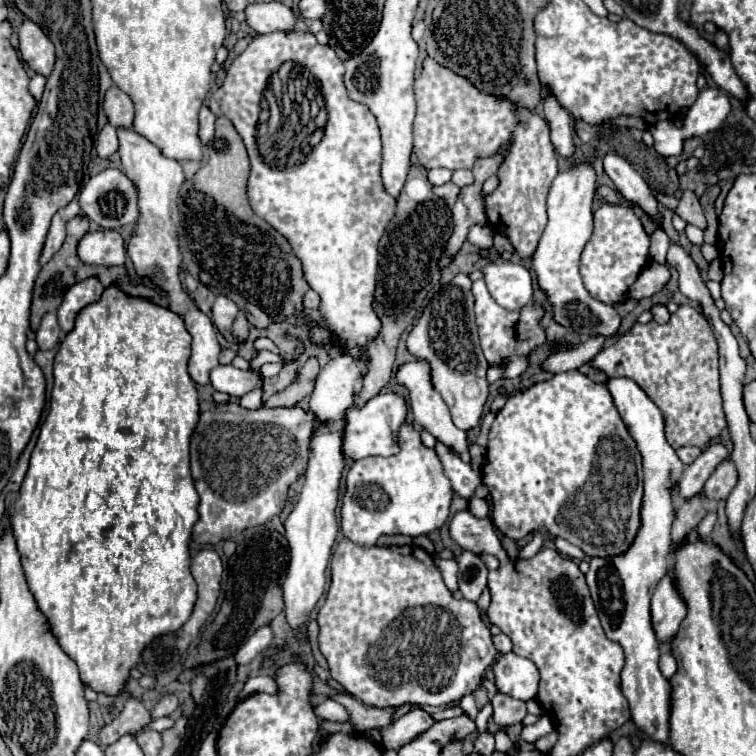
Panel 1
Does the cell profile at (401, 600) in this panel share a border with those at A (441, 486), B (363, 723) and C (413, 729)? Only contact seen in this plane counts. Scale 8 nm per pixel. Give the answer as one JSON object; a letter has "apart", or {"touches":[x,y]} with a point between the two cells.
{"A":{"touches":[357,544]},"B":{"touches":[364,703]},"C":{"touches":[418,705]}}

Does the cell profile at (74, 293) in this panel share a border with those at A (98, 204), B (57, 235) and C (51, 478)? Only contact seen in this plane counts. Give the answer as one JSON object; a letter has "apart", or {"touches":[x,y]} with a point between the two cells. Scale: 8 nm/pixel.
{"A":"apart","B":"apart","C":{"touches":[84,307]}}

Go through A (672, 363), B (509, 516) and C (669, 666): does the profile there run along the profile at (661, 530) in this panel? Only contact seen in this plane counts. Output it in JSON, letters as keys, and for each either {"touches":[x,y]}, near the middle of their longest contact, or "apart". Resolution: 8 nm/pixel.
{"A":{"touches":[653,403]},"B":{"touches":[642,470]},"C":{"touches":[658,666]}}

